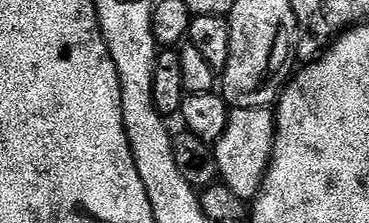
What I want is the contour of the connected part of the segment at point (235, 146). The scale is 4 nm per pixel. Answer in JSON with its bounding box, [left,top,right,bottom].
[216,108,276,201]

